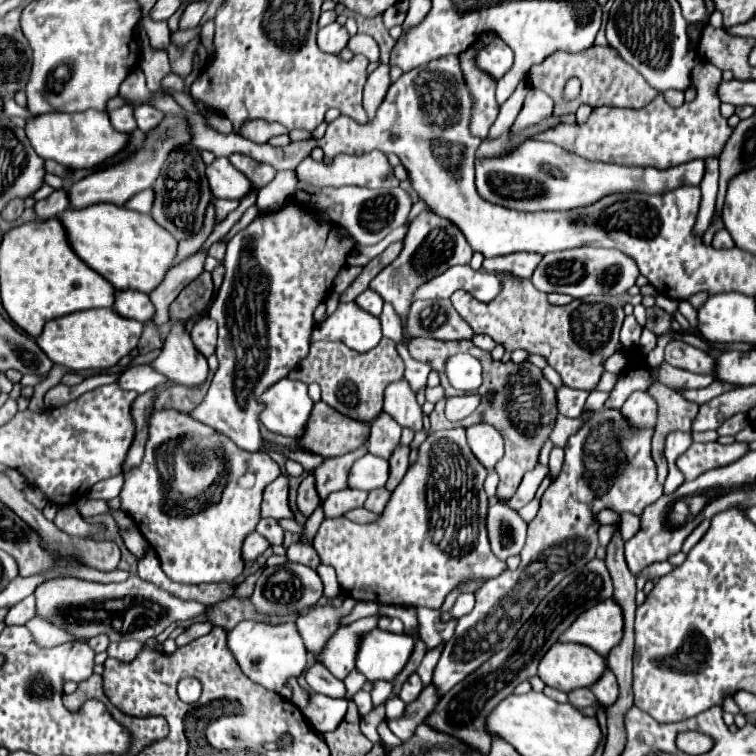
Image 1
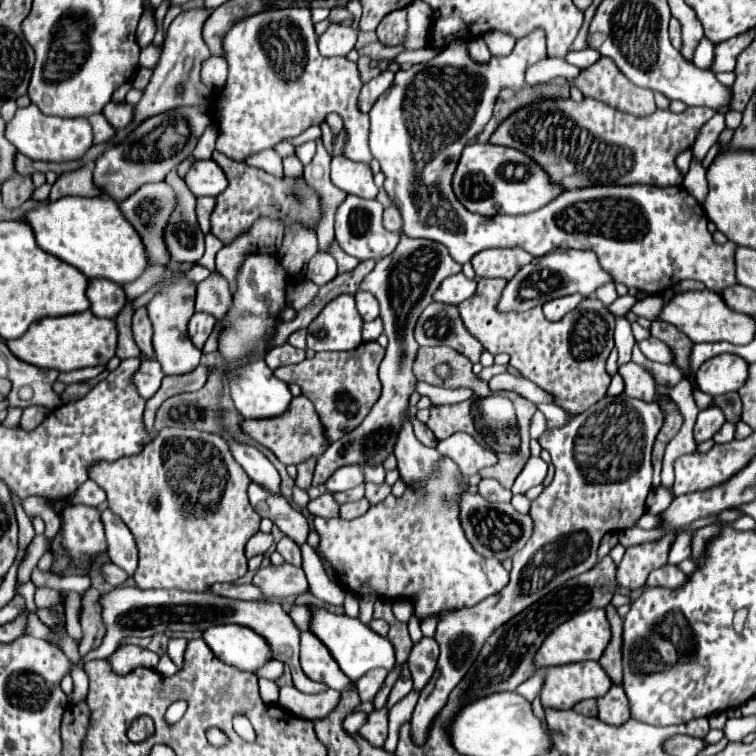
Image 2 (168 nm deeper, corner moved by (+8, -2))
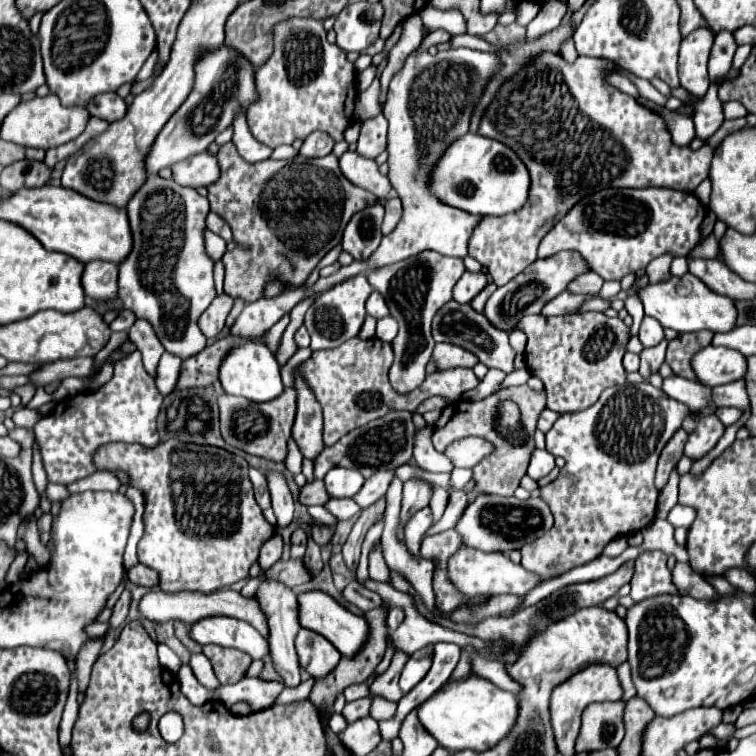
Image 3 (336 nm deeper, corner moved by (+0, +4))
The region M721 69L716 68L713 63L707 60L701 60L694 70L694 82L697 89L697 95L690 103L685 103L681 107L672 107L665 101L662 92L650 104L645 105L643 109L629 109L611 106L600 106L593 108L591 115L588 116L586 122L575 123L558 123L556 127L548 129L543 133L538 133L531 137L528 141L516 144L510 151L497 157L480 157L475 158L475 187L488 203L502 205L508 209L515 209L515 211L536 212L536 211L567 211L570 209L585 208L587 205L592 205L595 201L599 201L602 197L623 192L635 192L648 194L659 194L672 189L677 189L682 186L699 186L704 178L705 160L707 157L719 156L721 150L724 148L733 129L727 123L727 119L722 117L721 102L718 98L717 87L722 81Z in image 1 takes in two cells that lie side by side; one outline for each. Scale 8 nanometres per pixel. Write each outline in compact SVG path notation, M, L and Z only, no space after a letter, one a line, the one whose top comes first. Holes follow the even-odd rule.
M702 59L694 70L697 95L690 103L672 107L659 92L655 100L643 109L595 107L586 122L558 123L556 127L532 136L531 140L554 143L588 161L659 170L689 163L693 159L719 156L733 132L727 119L722 117L717 94L722 73L713 63Z
M523 141L497 157L475 158L475 187L488 203L515 211L567 211L585 208L602 197L623 192L659 194L682 186L699 186L705 160L659 170L653 167L625 167L588 161L558 145L542 141Z

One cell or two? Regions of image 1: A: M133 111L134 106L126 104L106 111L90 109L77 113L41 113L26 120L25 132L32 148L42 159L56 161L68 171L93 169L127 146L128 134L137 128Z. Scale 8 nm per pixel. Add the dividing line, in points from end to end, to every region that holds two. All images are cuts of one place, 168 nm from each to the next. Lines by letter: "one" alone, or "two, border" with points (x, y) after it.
A: two, border (106, 111), (110, 124), (117, 130), (127, 134)

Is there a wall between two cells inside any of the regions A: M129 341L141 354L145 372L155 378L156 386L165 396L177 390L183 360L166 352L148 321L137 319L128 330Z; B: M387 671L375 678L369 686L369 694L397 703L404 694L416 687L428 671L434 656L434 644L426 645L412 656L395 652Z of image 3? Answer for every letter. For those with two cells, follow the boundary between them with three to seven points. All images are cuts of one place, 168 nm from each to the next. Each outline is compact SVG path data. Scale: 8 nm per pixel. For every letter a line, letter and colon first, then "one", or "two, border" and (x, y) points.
A: two, border (165, 352), (159, 358), (155, 377)
B: two, border (409, 656), (403, 664), (398, 677), (399, 688), (404, 693)

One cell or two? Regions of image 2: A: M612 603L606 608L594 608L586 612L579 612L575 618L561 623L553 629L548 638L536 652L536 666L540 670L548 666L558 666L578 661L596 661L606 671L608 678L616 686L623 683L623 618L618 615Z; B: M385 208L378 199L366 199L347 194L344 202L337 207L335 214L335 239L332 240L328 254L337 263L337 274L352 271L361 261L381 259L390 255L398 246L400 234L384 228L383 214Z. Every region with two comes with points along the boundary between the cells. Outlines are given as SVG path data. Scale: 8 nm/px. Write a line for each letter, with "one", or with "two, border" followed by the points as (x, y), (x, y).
A: two, border (605, 608), (606, 618), (610, 627), (610, 638), (598, 661)
B: two, border (335, 237), (340, 247), (360, 261)

